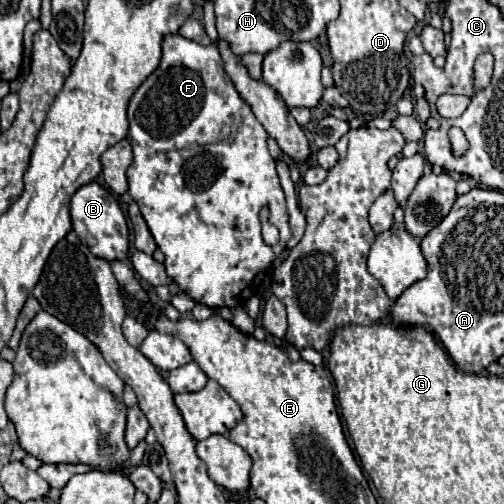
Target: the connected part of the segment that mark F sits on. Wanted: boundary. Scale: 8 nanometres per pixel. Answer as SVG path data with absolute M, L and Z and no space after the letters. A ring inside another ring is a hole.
M168 34L162 42L162 62L160 66L142 82L142 86L134 92L132 100L130 100L130 106L128 106L128 122L130 122L130 130L128 130L128 142L132 146L132 152L134 152L134 160L132 164L128 166L128 192L130 196L134 198L134 202L140 206L140 212L158 244L158 248L164 252L166 260L164 260L164 266L166 266L166 274L188 294L192 296L196 302L200 304L206 304L206 306L214 306L214 308L236 308L238 304L244 304L250 296L256 294L256 288L258 284L264 280L266 276L266 270L272 266L274 258L286 248L286 242L290 240L292 232L290 232L290 226L288 226L288 210L284 206L284 192L282 192L282 186L280 186L280 180L278 180L278 174L276 174L276 162L274 158L270 156L268 148L266 148L266 130L264 126L256 120L254 112L250 110L250 106L240 98L240 94L236 92L232 80L228 78L226 70L224 70L224 64L222 64L222 56L218 52L218 48L214 44L210 46L200 46L188 38L182 38L180 34ZM268 206L270 210L270 224L274 224L280 232L280 238L274 246L266 246L264 238L262 238L262 224L260 224L260 210Z

